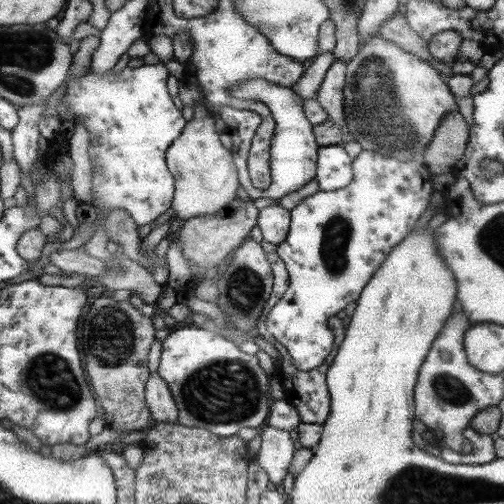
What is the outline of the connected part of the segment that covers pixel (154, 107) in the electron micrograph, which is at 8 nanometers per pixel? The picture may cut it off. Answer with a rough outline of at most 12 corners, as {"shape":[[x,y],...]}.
{"shape":[[164,62],[69,79],[93,206],[138,226],[172,205],[186,120]]}

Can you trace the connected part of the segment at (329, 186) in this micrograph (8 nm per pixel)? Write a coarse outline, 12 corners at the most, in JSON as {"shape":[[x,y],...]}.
{"shape":[[342,144],[319,146],[320,191],[346,188],[354,159]]}

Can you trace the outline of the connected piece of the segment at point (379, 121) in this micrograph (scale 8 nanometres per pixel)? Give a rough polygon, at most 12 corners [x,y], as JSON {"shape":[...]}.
{"shape":[[380,35],[348,63],[348,132],[400,161],[460,111],[431,63]]}

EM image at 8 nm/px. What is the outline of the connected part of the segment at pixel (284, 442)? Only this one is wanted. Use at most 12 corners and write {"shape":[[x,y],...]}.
{"shape":[[266,425],[258,464],[272,487],[286,477],[294,444],[288,430]]}

